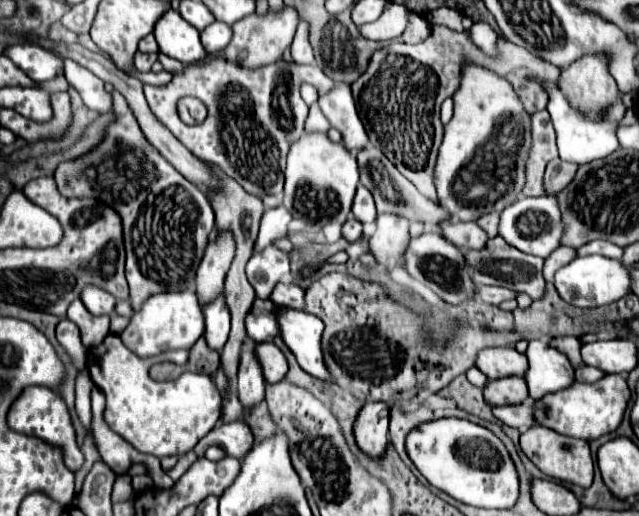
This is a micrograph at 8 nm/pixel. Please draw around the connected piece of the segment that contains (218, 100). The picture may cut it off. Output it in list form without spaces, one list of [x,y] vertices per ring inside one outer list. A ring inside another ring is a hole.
[[[216,59],[204,67],[192,67],[188,65],[184,75],[176,75],[168,85],[164,87],[154,87],[154,85],[144,85],[144,95],[148,101],[150,111],[156,115],[156,119],[170,129],[170,133],[184,143],[198,159],[216,165],[220,171],[236,179],[250,195],[264,197],[264,195],[280,195],[284,189],[284,169],[286,169],[286,155],[290,151],[290,143],[294,139],[304,135],[304,121],[308,115],[308,105],[302,101],[298,87],[300,83],[310,83],[316,87],[318,95],[326,95],[330,87],[334,87],[334,81],[324,75],[324,71],[318,65],[296,65],[282,61],[276,61],[274,65],[266,65],[260,69],[246,69],[222,59]],[[180,97],[198,97],[206,107],[208,107],[208,117],[200,125],[186,125],[178,117],[176,111],[176,101]]]

